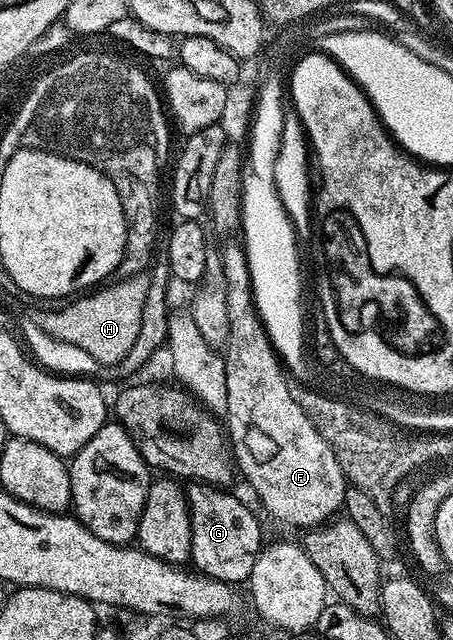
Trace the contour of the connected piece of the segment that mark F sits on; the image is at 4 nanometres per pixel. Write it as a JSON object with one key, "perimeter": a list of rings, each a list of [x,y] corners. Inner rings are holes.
{"perimeter":[[[244,249],[237,250],[221,250],[221,258],[223,264],[223,275],[227,282],[227,311],[228,311],[228,327],[230,329],[229,341],[223,350],[226,370],[226,386],[227,386],[227,404],[223,415],[224,425],[227,427],[227,437],[233,448],[233,457],[235,459],[236,469],[243,477],[249,481],[249,486],[255,493],[261,497],[261,502],[278,518],[281,522],[290,522],[293,526],[301,526],[300,528],[312,528],[332,519],[344,507],[345,504],[345,488],[347,479],[343,468],[339,464],[339,460],[335,456],[335,452],[331,448],[331,444],[327,444],[327,440],[323,440],[323,436],[317,431],[317,425],[307,416],[307,412],[295,400],[295,396],[291,396],[288,388],[288,377],[283,369],[283,363],[273,348],[273,342],[269,338],[269,333],[265,330],[265,321],[261,319],[261,313],[257,311],[257,301],[253,299],[253,281],[251,280],[251,272],[249,271],[249,261],[245,259]]]}

